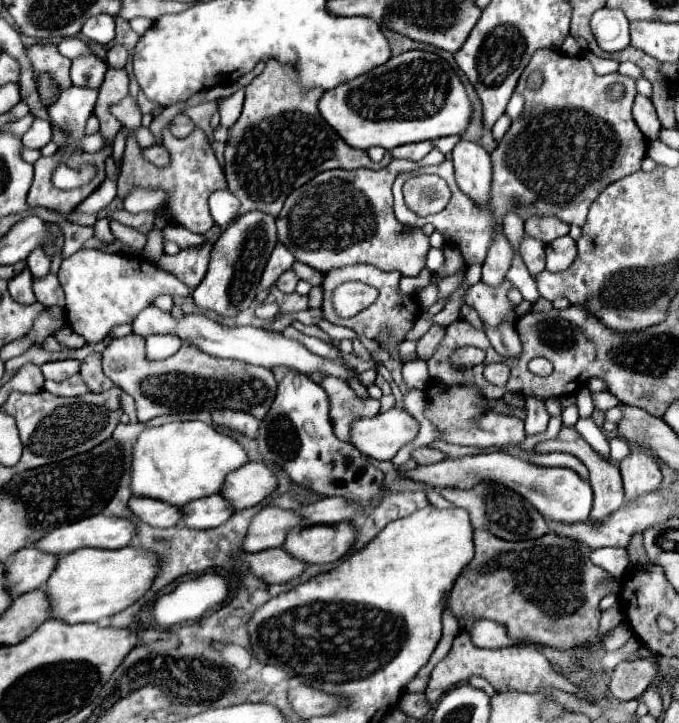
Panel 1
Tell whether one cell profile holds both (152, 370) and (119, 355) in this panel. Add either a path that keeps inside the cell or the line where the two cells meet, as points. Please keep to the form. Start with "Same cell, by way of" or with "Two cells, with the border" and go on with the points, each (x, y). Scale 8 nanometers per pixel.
Same cell, by way of (137, 358)

